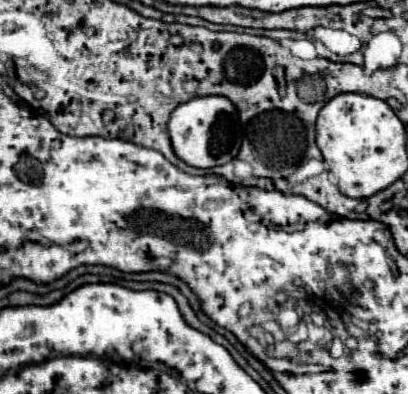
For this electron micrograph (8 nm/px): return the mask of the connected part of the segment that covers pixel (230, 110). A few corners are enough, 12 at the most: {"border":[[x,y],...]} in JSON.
{"border":[[193,97],[169,119],[173,151],[217,167],[241,149],[237,107]]}

